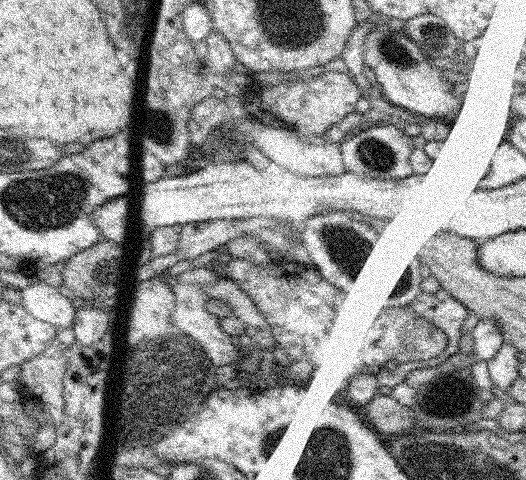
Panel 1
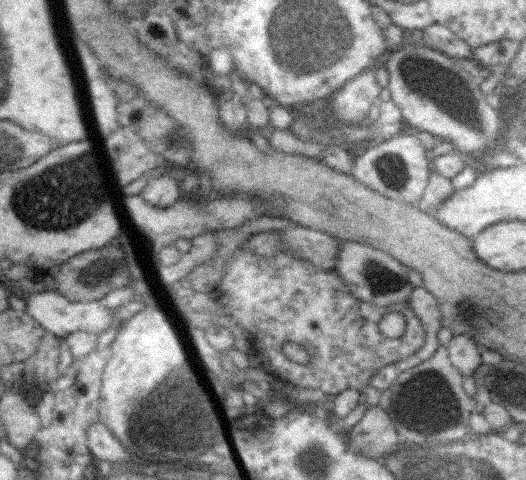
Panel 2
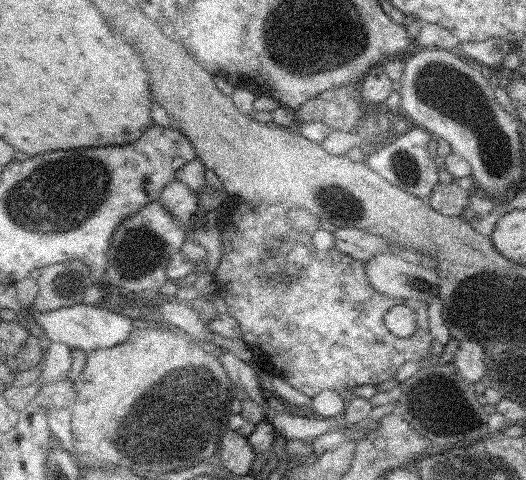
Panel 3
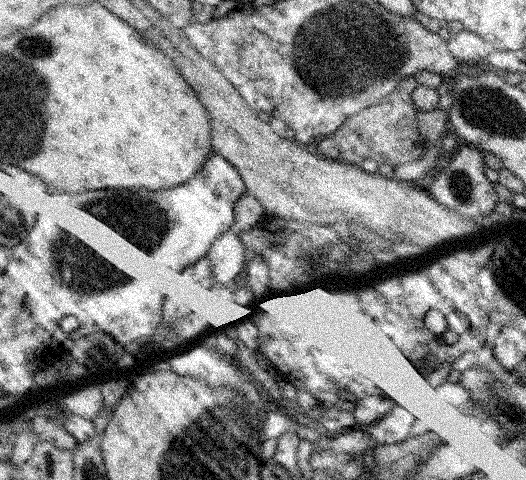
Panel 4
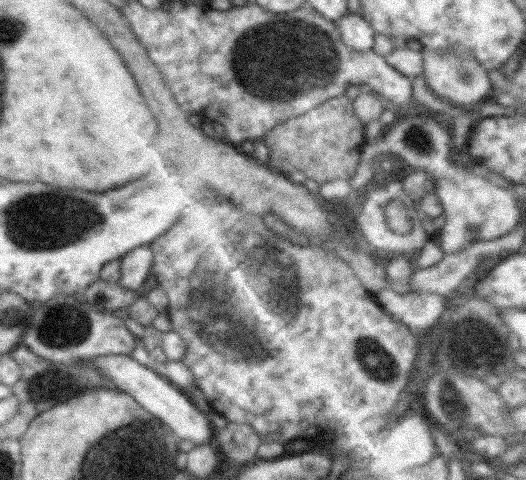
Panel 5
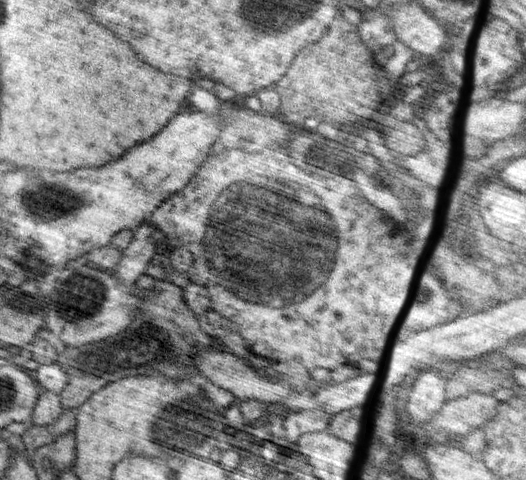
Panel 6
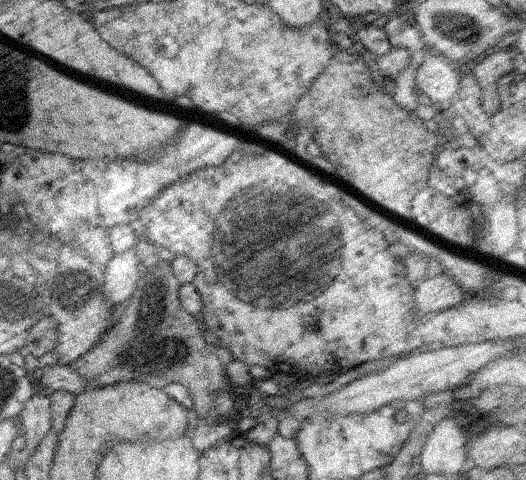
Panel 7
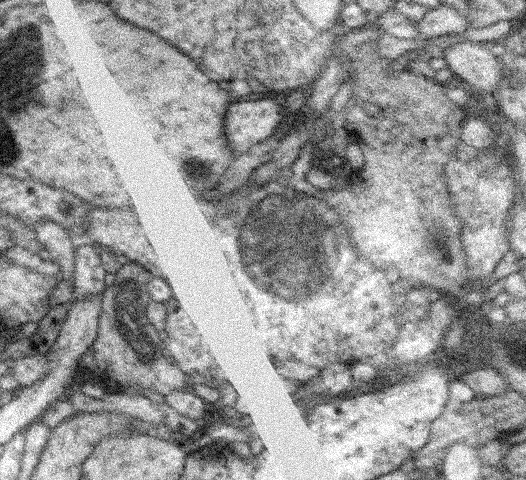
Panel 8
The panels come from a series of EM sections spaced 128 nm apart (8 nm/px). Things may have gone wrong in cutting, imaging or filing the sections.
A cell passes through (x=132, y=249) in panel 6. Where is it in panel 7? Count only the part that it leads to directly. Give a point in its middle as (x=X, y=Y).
(x=121, y=276)

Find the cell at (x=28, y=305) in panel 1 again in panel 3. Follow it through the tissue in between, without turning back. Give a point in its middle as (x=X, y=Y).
(x=83, y=327)

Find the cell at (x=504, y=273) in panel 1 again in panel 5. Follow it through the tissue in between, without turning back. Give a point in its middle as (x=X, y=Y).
(x=520, y=283)

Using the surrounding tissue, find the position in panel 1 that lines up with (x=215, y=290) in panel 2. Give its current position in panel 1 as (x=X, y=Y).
(x=209, y=274)

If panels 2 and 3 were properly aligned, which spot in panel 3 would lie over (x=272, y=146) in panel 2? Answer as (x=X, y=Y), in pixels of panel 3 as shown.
(x=286, y=141)

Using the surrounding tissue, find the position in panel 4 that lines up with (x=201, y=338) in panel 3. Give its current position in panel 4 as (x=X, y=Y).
(x=235, y=354)

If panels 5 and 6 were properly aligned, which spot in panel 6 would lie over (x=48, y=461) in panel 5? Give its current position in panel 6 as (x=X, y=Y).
(x=105, y=435)

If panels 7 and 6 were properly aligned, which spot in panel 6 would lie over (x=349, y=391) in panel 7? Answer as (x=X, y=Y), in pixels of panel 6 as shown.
(x=360, y=379)

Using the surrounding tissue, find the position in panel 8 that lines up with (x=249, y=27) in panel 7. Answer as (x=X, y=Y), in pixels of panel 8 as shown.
(x=269, y=0)

